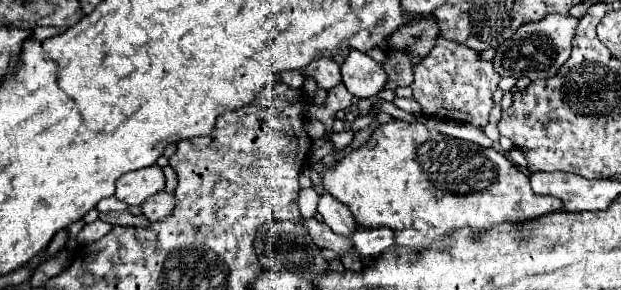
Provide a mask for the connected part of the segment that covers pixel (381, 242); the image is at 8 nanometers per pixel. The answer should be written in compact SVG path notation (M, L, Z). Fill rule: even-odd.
M358 228L352 236L356 252L364 258L374 258L394 246L394 230L388 228Z

